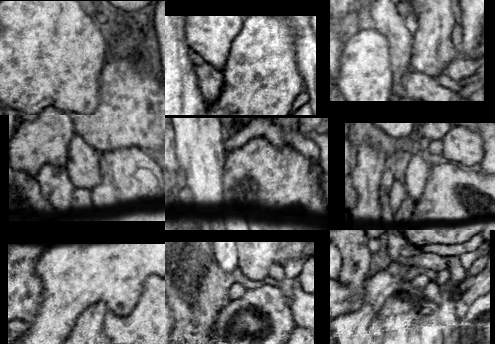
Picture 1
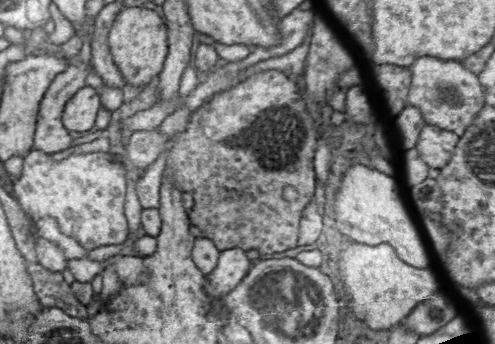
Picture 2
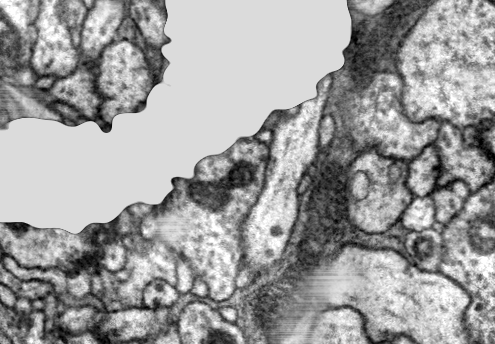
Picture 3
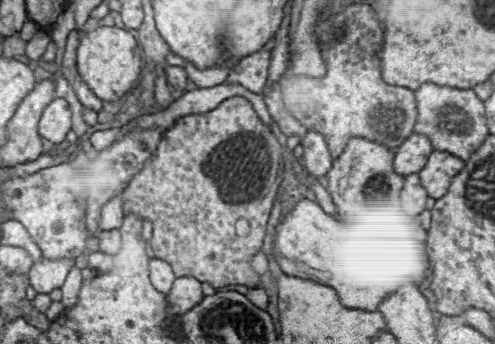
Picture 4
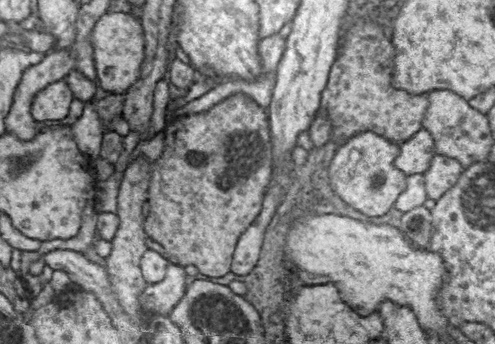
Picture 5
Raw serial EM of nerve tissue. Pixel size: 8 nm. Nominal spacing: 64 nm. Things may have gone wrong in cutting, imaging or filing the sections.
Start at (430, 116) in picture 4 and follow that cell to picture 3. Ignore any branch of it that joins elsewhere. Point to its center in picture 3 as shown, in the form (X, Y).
(457, 160)

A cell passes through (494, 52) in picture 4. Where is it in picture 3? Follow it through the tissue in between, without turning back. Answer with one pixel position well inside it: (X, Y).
(461, 62)

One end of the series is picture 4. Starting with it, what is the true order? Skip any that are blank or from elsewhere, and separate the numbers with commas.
4, 2, 5, 1, 3

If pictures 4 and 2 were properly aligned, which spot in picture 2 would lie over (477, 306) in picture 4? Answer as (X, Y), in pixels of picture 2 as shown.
(487, 273)

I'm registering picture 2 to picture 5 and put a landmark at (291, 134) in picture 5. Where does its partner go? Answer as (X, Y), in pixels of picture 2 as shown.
(328, 103)

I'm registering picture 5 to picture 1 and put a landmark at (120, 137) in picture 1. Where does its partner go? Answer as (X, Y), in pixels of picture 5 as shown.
(384, 125)

